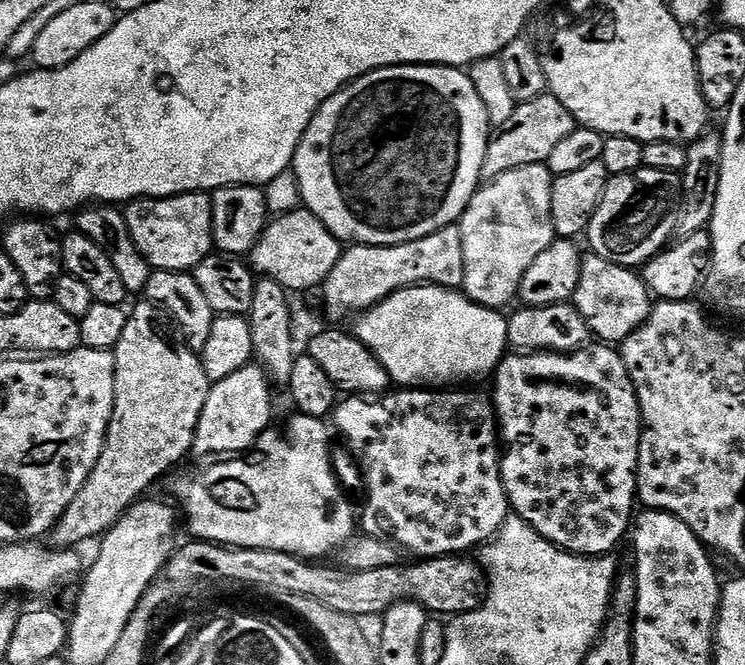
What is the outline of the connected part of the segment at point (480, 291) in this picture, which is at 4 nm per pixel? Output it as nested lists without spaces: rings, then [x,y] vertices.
[[[547,163],[531,164],[530,166],[518,166],[514,170],[506,170],[506,174],[498,174],[494,179],[481,183],[480,187],[476,189],[472,196],[472,201],[466,206],[463,216],[458,221],[460,233],[462,234],[462,258],[464,259],[464,286],[462,291],[475,304],[480,304],[484,308],[507,309],[507,304],[511,300],[515,301],[517,299],[520,283],[526,274],[526,270],[530,270],[530,266],[534,266],[538,254],[542,254],[542,250],[549,248],[552,241],[557,239],[554,222],[550,214],[550,194],[552,193],[553,179],[552,171],[548,169]]]

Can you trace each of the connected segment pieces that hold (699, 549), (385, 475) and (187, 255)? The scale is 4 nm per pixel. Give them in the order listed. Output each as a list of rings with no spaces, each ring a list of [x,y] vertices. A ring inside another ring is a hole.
[[[644,510],[635,517],[630,532],[632,548],[636,551],[636,599],[640,602],[640,636],[680,636],[680,644],[688,644],[692,628],[704,628],[704,620],[696,624],[696,616],[719,616],[722,580],[716,577],[709,549],[674,514]],[[676,616],[692,616],[692,624],[676,624]],[[672,620],[672,624],[664,624]]]
[[[406,388],[389,390],[375,398],[365,398],[360,394],[352,394],[341,399],[336,405],[334,421],[336,428],[344,435],[350,451],[356,455],[360,468],[364,471],[364,484],[368,487],[368,513],[363,513],[362,524],[368,530],[376,530],[380,520],[388,527],[387,535],[401,549],[413,552],[416,558],[431,558],[434,556],[446,556],[449,554],[468,554],[488,543],[496,531],[504,524],[510,515],[508,495],[504,489],[504,483],[500,477],[501,445],[498,443],[498,425],[496,422],[496,409],[492,406],[492,397],[487,391],[468,392],[472,390],[433,390],[431,388]]]
[[[183,192],[181,196],[161,196],[159,198],[141,198],[133,200],[123,209],[134,246],[148,260],[154,270],[171,272],[192,272],[206,257],[213,255],[212,243],[212,198],[203,192]]]

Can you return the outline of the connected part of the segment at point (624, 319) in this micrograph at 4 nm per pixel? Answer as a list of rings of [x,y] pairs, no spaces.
[[[595,254],[585,255],[581,259],[574,306],[578,314],[582,314],[589,333],[597,341],[607,342],[612,346],[619,345],[646,323],[648,315],[652,313],[653,303],[648,287],[633,269],[606,262],[606,258]]]

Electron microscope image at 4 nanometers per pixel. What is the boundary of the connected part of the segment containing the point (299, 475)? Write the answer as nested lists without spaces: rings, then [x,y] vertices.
[[[299,414],[293,417],[284,428],[284,436],[275,430],[263,432],[260,436],[259,447],[268,448],[268,456],[253,451],[247,457],[248,464],[244,458],[221,459],[216,462],[221,464],[198,473],[189,484],[181,486],[180,496],[184,499],[188,528],[195,539],[227,544],[230,548],[282,550],[305,558],[328,558],[332,551],[333,555],[352,539],[358,528],[358,512],[356,516],[332,469],[332,456],[328,453],[327,423]]]

